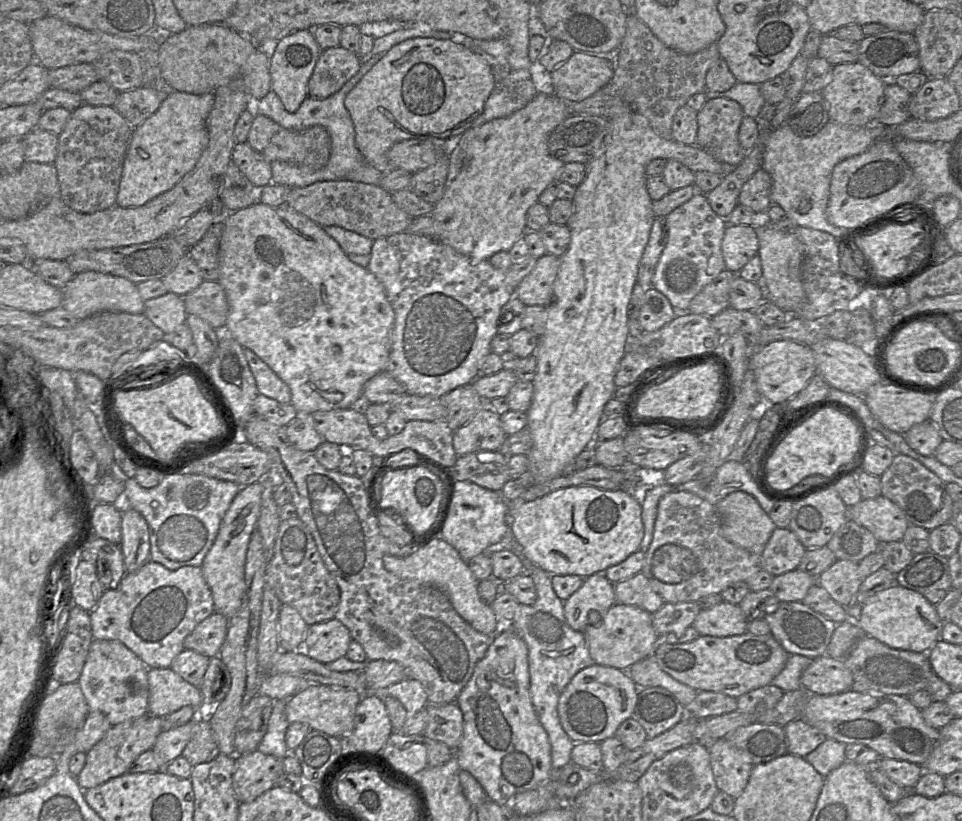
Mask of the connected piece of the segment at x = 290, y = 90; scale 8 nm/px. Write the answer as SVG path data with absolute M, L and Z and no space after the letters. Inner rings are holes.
M313 29L294 31L283 37L270 61L271 89L291 113L297 111L308 97L308 82L322 52L312 31Z

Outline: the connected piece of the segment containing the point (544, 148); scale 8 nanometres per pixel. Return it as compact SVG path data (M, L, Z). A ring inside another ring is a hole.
M538 93L524 108L505 117L491 120L477 127L471 127L465 131L461 139L449 149L449 170L445 183L442 198L434 204L430 215L435 221L436 239L446 245L451 246L457 252L469 257L473 264L482 260L488 260L493 254L500 251L509 251L514 243L524 236L526 232L526 214L528 209L538 202L540 194L552 184L557 182L557 177L564 166L564 162L553 157L548 149L548 138L551 132L561 124L567 117L571 115L570 104L557 95L547 95Z

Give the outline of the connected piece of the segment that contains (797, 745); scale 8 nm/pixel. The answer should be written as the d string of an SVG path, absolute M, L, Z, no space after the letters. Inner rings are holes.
M802 718L784 726L787 752L804 758L815 750L827 737L819 729L811 726Z

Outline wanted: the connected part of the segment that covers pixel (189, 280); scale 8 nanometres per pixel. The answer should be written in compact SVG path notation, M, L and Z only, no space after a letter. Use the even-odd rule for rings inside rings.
M188 250L188 253L179 261L177 266L162 280L168 292L184 297L199 287L204 278Z

